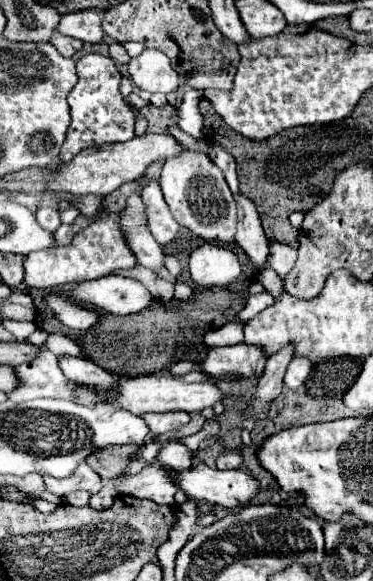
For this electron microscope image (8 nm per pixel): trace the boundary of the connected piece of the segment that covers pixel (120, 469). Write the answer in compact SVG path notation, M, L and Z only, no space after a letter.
M119 446L119 448L99 448L99 452L93 452L87 456L87 464L103 478L111 480L127 472L131 454L137 452L137 446Z

